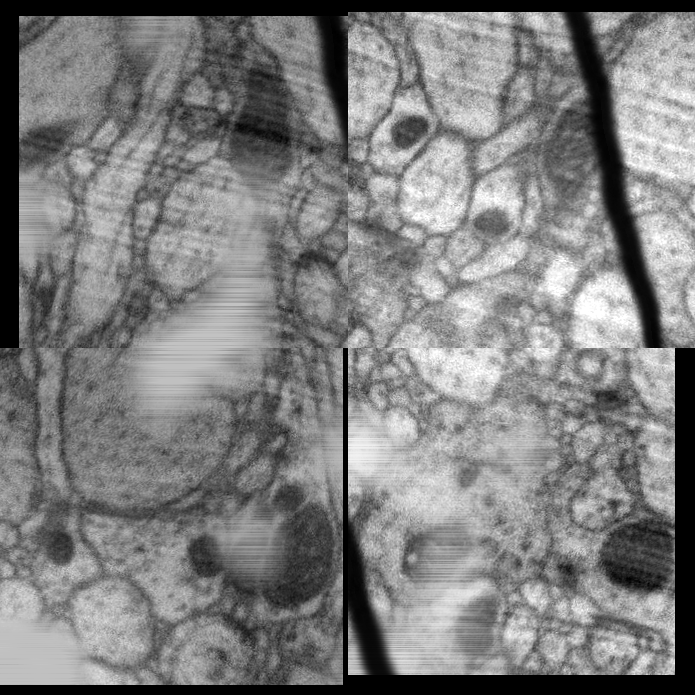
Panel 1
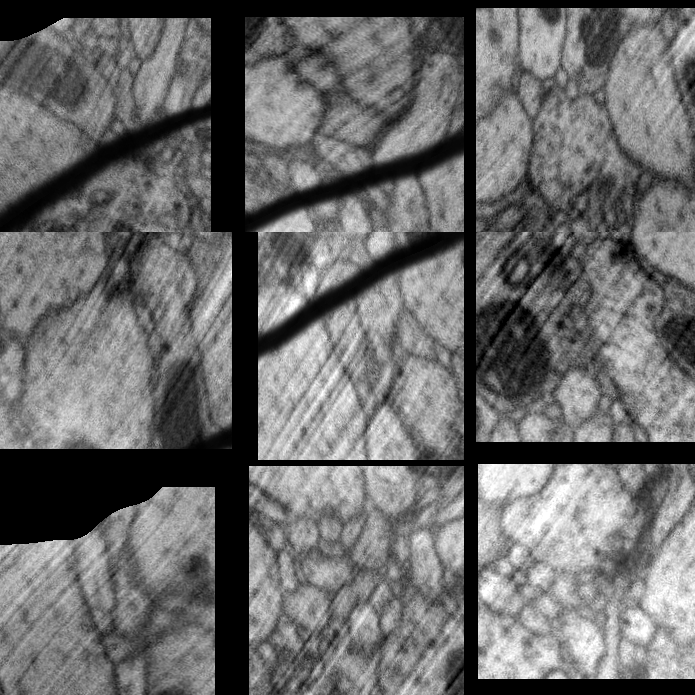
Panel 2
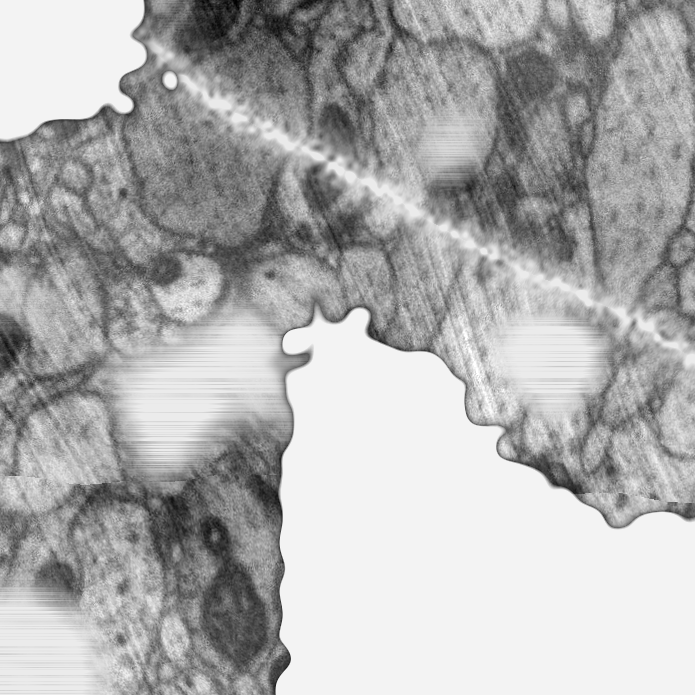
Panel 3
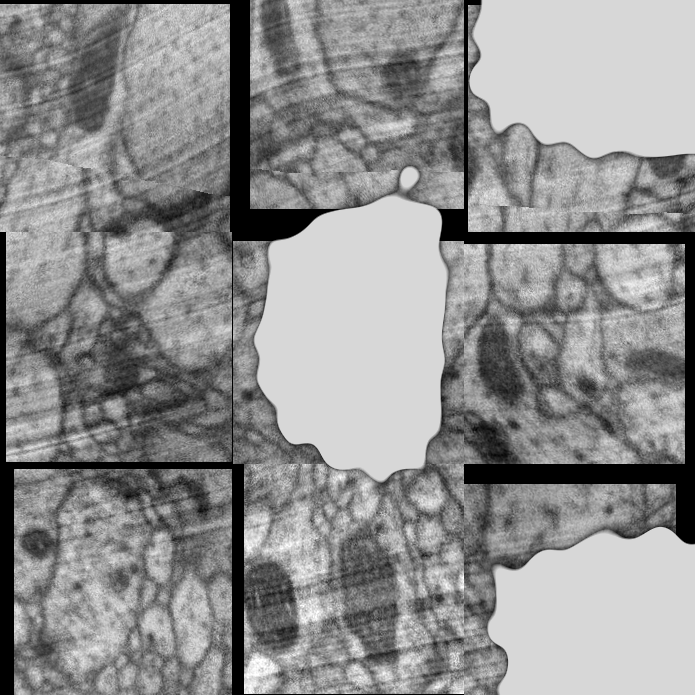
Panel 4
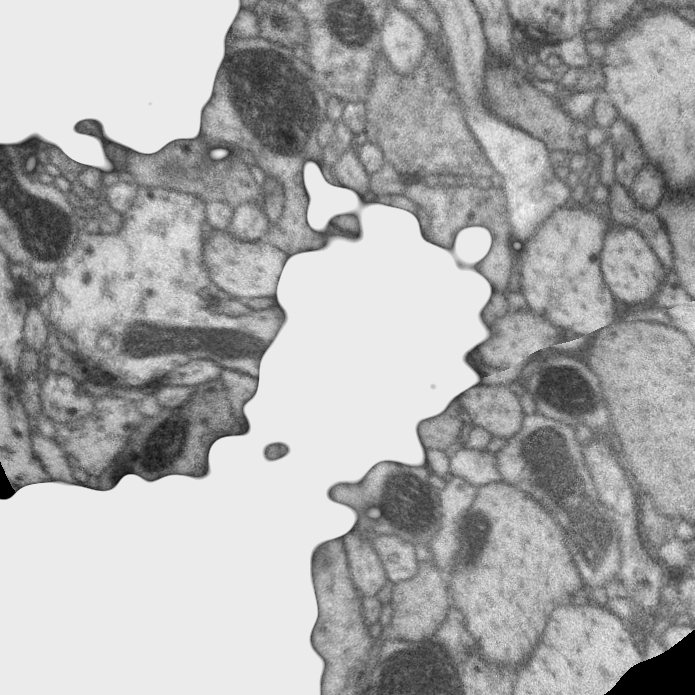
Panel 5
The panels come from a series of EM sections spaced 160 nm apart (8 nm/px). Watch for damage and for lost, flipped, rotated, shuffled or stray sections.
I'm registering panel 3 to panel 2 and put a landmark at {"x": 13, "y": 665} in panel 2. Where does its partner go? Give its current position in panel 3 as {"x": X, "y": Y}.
{"x": 677, "y": 132}

